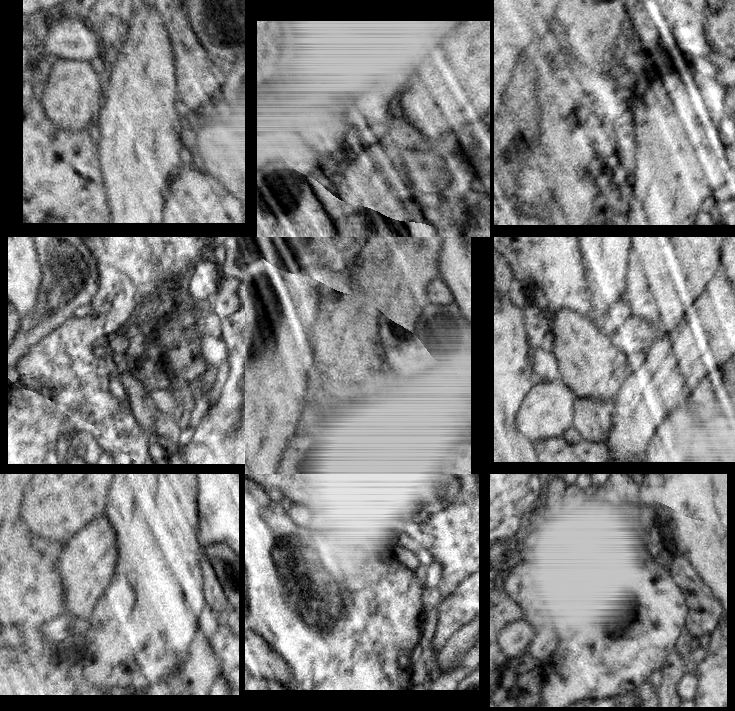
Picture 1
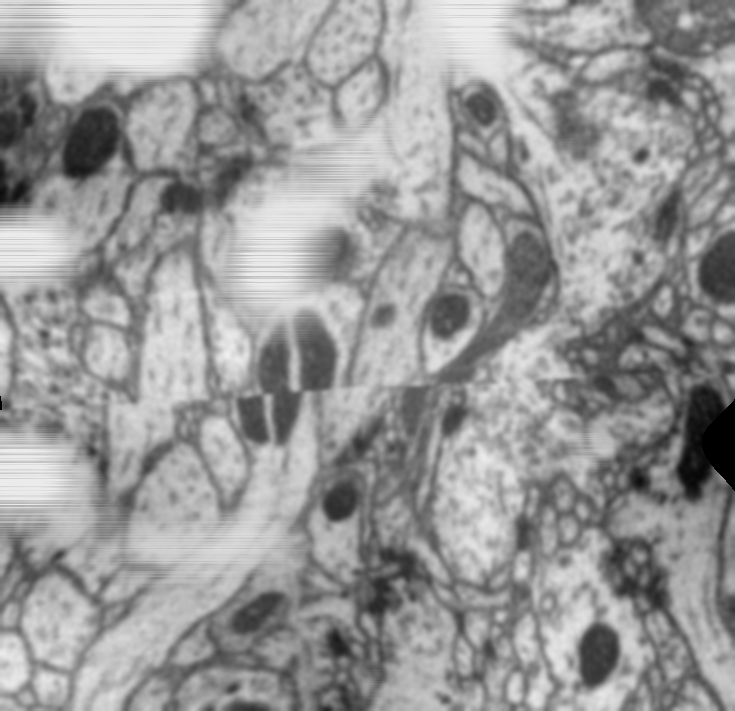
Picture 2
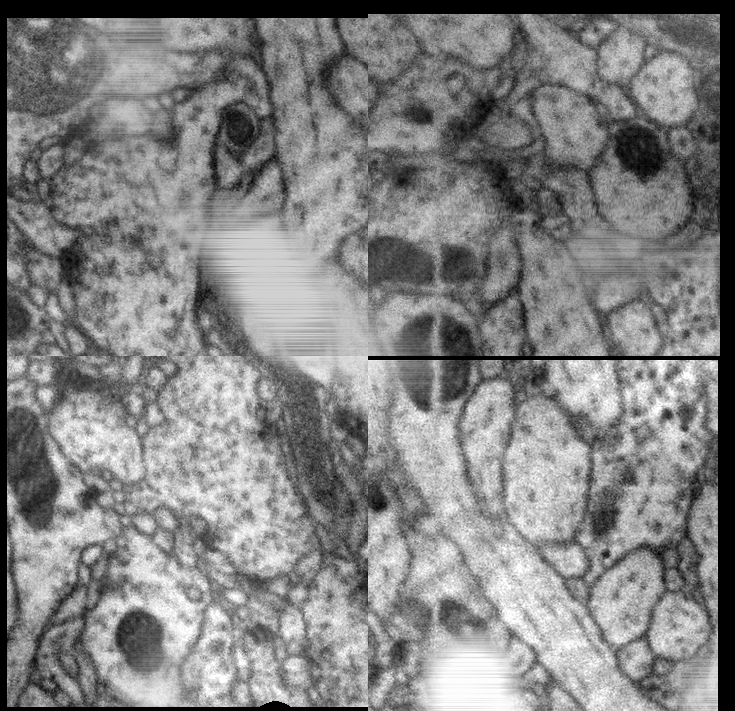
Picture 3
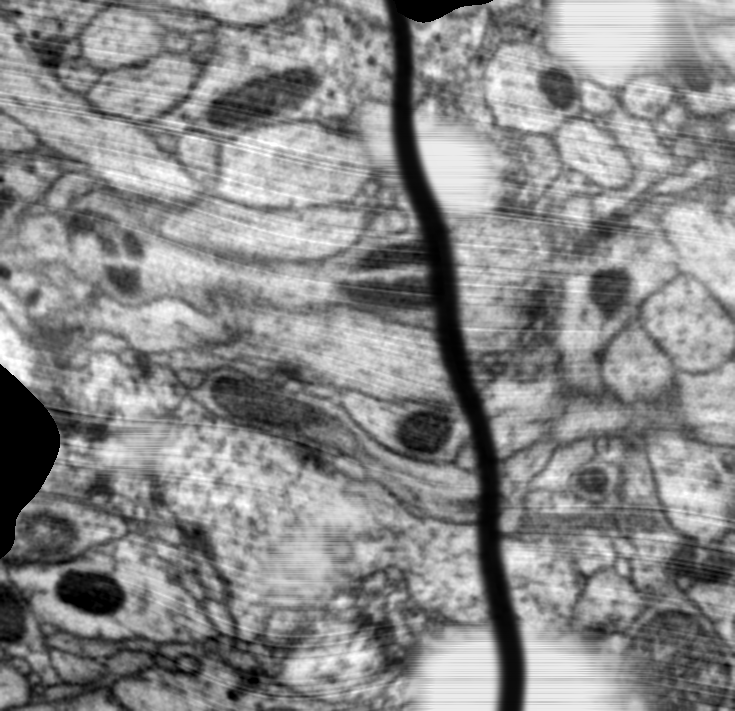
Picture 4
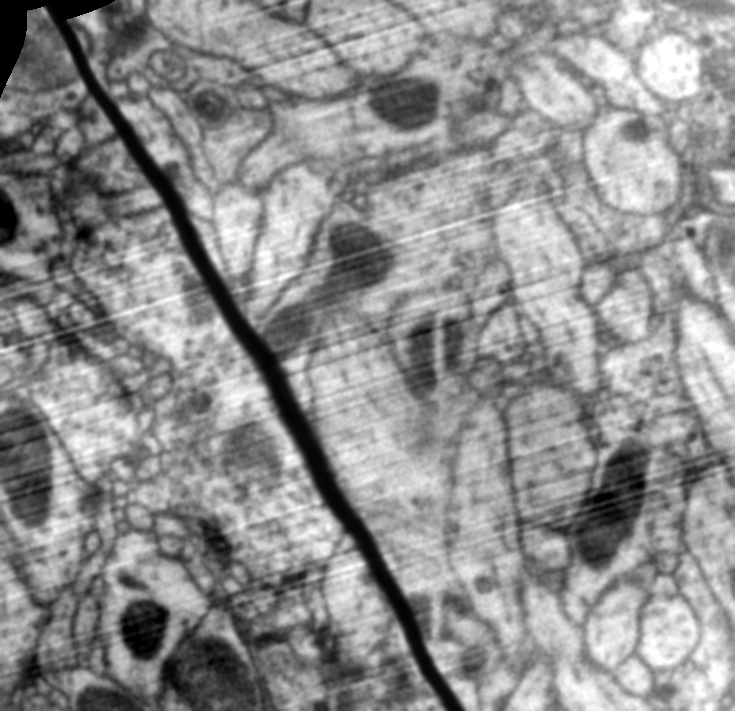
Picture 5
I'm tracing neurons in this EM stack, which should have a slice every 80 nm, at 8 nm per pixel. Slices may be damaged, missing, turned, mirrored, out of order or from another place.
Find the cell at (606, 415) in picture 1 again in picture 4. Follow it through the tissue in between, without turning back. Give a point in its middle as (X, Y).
(76, 75)

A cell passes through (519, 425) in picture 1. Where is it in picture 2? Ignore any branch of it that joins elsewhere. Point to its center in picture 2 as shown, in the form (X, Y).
(0, 663)

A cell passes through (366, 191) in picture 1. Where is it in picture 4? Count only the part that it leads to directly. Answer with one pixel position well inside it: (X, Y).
(581, 143)

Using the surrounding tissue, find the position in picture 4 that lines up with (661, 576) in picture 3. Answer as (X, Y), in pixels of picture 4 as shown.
(181, 46)

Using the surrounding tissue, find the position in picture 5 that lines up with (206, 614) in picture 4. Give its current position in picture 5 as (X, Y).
(146, 531)

